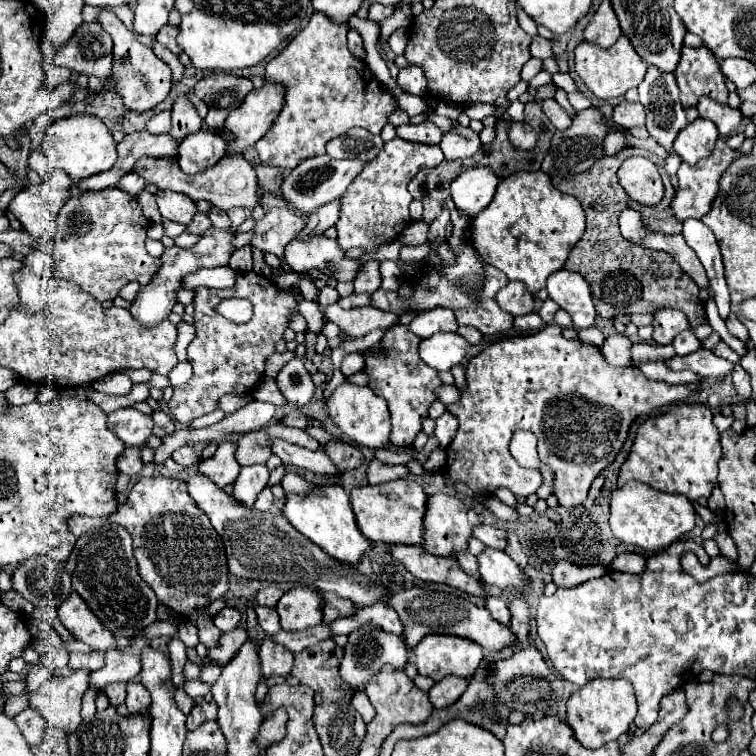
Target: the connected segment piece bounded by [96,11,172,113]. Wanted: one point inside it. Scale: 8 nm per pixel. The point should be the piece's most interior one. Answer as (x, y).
(143, 80)

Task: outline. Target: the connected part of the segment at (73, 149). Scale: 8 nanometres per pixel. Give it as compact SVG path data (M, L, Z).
M72 115L72 117L52 121L44 131L42 151L54 169L64 171L74 181L108 171L118 157L116 141L112 139L112 133L102 123L102 119L94 115Z

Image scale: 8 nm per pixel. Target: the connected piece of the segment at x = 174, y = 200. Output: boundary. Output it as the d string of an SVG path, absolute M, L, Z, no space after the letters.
M162 189L156 193L156 203L158 203L162 217L176 221L176 223L184 223L184 225L188 225L192 221L194 213L198 211L194 201L188 199L188 195L168 191L168 189Z

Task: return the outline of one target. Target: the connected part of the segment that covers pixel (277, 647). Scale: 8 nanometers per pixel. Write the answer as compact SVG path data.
M270 637L264 639L264 643L260 647L260 663L262 663L264 677L288 675L292 669L292 661L294 661L292 651L288 651L284 645L276 643Z

